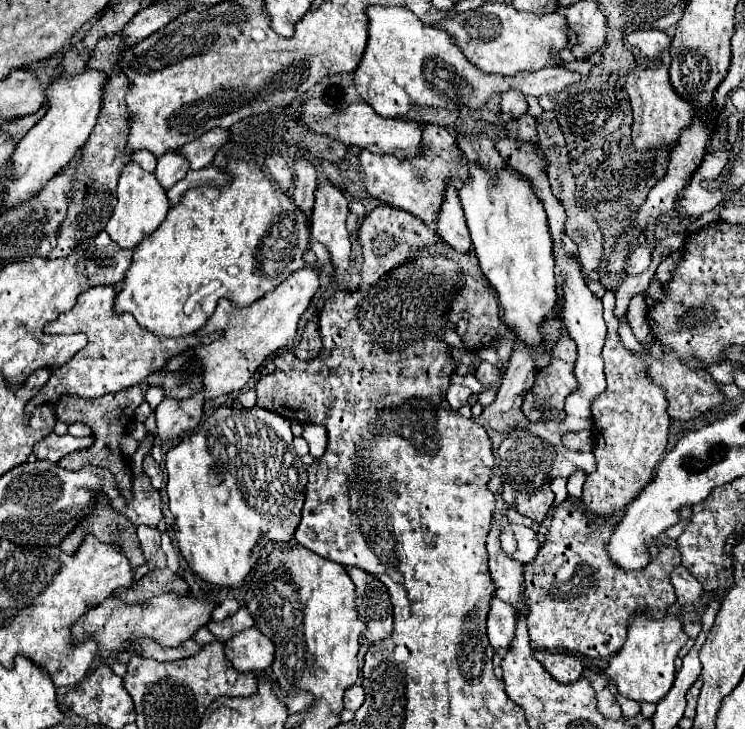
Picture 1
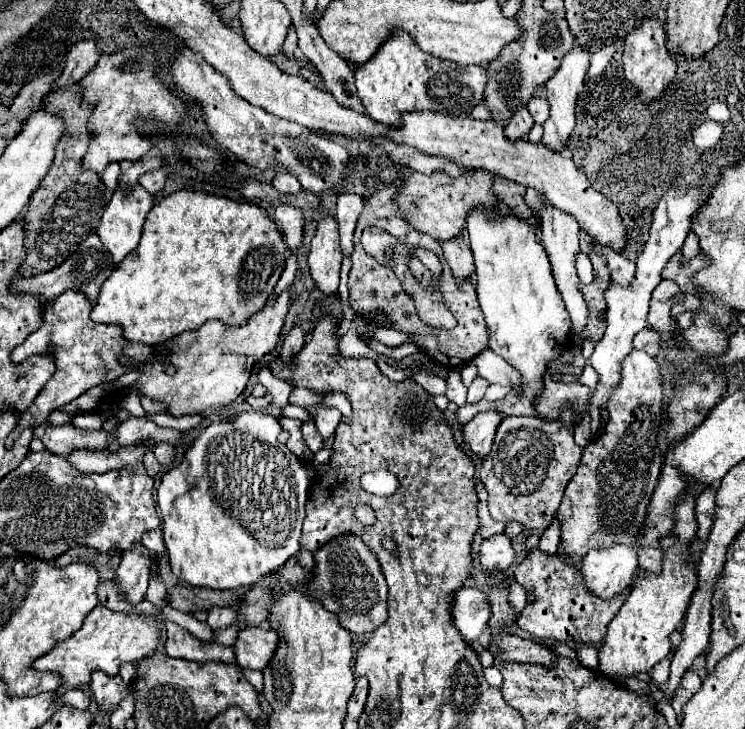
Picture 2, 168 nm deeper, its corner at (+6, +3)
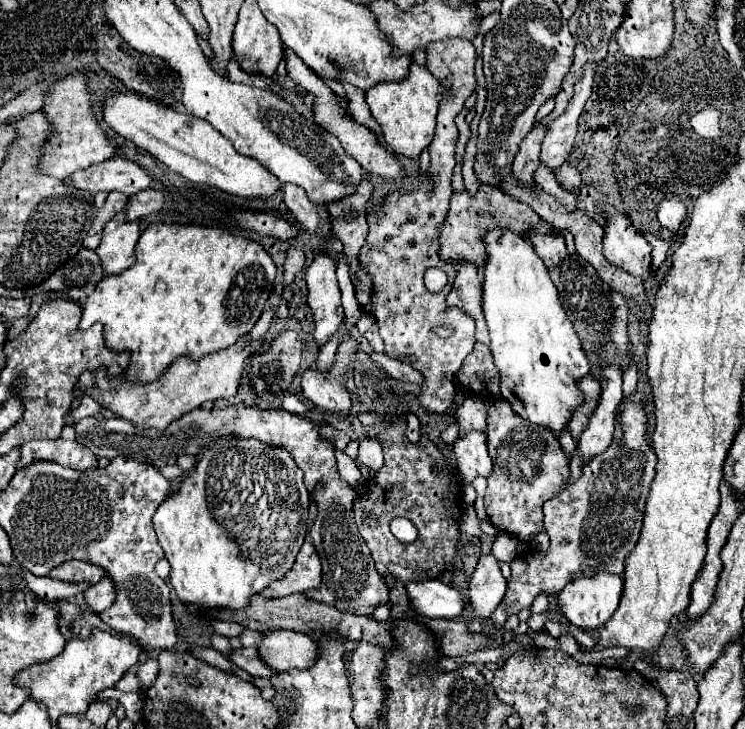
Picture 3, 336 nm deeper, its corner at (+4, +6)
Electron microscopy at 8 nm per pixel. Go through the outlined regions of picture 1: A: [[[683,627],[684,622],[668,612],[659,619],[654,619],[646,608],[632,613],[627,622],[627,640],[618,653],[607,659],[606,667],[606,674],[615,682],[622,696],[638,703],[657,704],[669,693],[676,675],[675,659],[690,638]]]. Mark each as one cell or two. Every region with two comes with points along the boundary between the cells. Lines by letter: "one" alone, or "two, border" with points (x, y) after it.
A: one

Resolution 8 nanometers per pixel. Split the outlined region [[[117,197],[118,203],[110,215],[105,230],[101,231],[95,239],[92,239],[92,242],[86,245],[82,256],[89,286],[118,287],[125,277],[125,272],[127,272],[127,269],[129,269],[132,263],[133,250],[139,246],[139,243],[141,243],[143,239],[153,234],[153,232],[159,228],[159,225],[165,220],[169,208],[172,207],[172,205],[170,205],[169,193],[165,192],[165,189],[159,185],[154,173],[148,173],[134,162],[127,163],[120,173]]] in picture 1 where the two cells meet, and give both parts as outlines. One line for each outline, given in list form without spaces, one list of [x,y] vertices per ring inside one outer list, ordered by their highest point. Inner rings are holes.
[[[127,163],[120,173],[117,186],[118,203],[110,215],[105,230],[121,249],[135,250],[139,243],[159,228],[170,205],[169,193],[159,185],[154,173],[148,173],[137,163]]]
[[[106,231],[86,245],[83,260],[89,286],[114,286],[122,283],[132,263],[133,250],[121,249]]]

